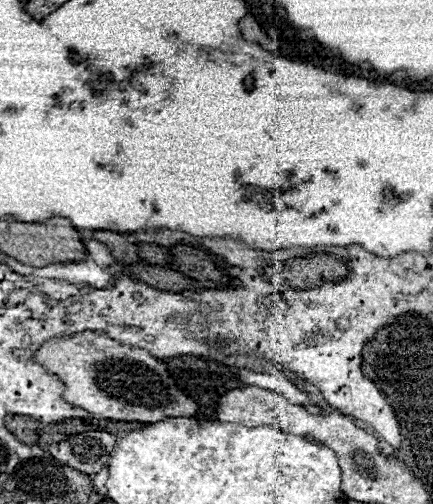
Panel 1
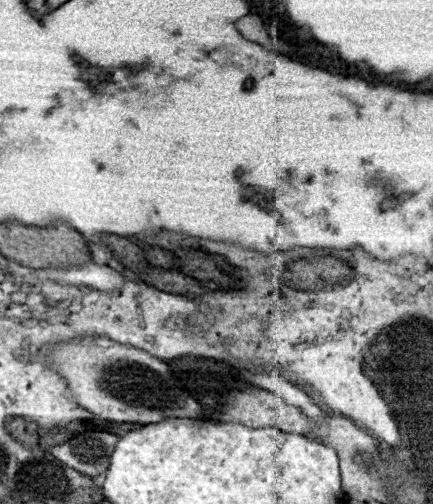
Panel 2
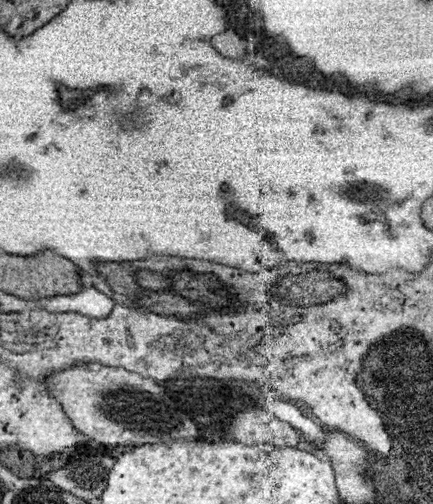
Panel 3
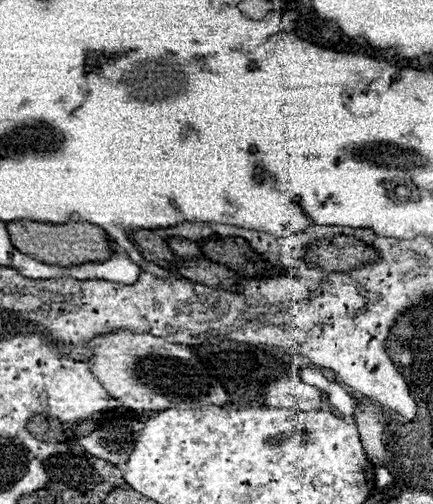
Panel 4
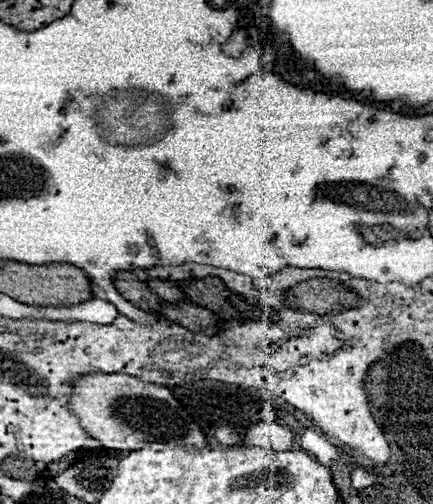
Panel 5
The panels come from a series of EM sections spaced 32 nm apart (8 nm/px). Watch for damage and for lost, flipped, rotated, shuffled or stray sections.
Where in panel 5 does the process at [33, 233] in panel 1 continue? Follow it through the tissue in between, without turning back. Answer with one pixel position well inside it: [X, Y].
[57, 285]

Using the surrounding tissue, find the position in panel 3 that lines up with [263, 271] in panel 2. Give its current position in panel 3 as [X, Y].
[250, 287]

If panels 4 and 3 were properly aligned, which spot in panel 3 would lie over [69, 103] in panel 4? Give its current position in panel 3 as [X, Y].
[43, 139]

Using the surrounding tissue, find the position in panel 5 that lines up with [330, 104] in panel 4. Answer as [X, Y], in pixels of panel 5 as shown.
[307, 145]

